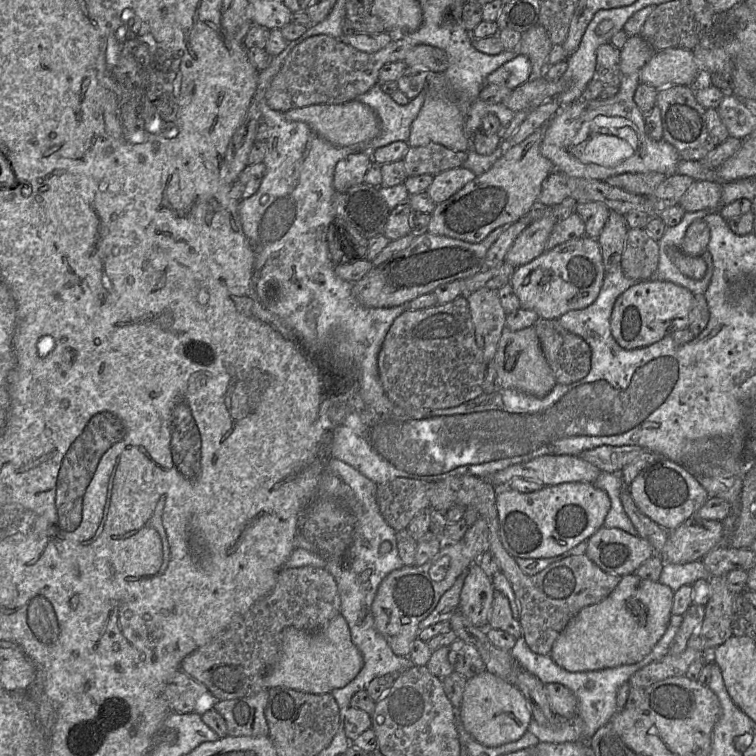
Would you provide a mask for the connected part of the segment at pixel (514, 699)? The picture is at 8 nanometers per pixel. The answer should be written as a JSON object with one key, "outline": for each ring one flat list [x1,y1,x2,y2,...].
{"outline":[[484,671,467,681,458,717,464,729,477,742,487,747,497,747,519,740,528,731,532,713,516,686]]}

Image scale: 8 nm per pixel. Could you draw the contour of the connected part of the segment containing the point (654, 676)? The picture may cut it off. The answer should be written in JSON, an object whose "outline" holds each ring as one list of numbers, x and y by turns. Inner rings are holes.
{"outline":[[686,648,679,655,667,654,657,661,653,661,636,671,629,679,631,687,647,688,648,686,670,677,684,676,696,659,700,659,706,652]]}

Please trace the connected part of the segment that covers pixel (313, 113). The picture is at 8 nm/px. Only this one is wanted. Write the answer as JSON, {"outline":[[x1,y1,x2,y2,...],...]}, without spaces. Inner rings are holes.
{"outline":[[358,100,343,104,316,104,295,108,284,113,289,121,306,123,317,135,338,147,369,144,380,133,380,121,376,112]]}

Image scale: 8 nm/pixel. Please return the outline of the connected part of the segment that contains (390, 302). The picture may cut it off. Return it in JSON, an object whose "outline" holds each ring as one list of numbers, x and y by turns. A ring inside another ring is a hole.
{"outline":[[507,226,493,230,483,241,470,243,429,232,414,237,404,250,374,266,362,279,353,284,353,294,365,307,388,308,408,304,411,300,433,292,438,286,464,280,483,270,488,249]]}

